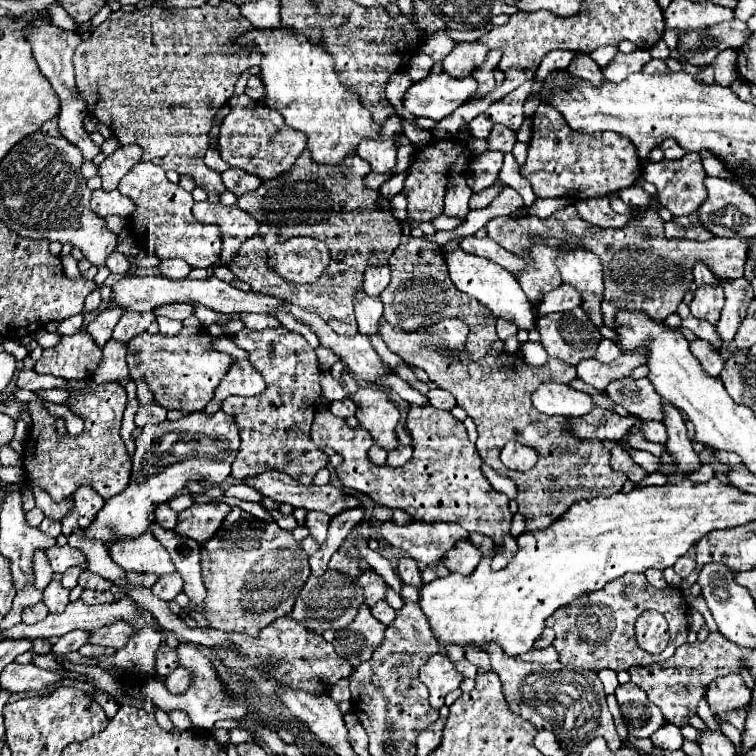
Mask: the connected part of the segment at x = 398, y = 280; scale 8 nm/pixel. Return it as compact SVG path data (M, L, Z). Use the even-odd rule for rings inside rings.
M409 237L407 243L401 243L393 251L389 259L389 269L391 283L379 299L385 305L383 317L393 327L399 327L409 333L419 331L423 327L431 327L443 319L457 317L469 325L469 337L463 345L463 351L471 361L479 361L481 357L485 357L487 347L499 339L495 333L495 315L491 315L491 311L487 311L487 307L483 307L477 299L463 295L463 291L459 291L455 283L451 283L445 255L437 243L429 241L427 237Z

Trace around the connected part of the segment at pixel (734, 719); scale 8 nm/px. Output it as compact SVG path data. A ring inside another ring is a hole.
M747 705L743 709L733 709L733 711L727 711L723 715L715 715L715 721L717 723L731 723L739 731L745 731L745 719L747 719L749 711L751 711L751 705Z

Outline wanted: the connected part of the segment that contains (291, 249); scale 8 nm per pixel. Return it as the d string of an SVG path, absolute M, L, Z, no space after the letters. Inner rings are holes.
M293 237L271 247L271 267L291 283L313 283L329 263L329 249L313 237Z

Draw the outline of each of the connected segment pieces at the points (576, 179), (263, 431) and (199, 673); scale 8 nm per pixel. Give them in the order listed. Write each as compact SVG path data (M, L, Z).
M539 105L533 115L533 135L527 161L519 173L531 183L535 197L571 197L573 201L609 195L631 187L643 173L635 145L618 133L591 135L572 130L553 107Z
M285 327L263 331L243 329L241 333L235 333L231 341L247 351L249 363L267 383L261 395L229 397L221 405L221 411L237 423L241 435L241 447L233 461L233 477L245 479L259 471L279 469L299 483L311 485L315 473L329 463L329 457L309 437L315 415L311 411L311 399L321 395L321 371L317 367L315 351L305 343L303 335L291 333Z
M181 643L181 645L177 647L177 655L179 655L179 663L181 663L185 669L193 671L193 683L191 683L191 687L189 687L185 693L181 693L181 695L173 695L173 693L169 693L169 691L165 691L163 683L147 683L147 685L143 687L143 693L145 693L159 709L163 709L163 711L181 709L181 711L185 711L185 713L191 717L193 727L201 727L201 729L211 729L213 723L219 721L219 719L241 719L241 717L245 715L245 705L243 705L243 701L235 701L235 699L231 699L231 697L225 695L225 691L223 691L223 687L221 687L221 683L219 683L219 679L217 679L215 667L213 667L211 659L209 659L205 653L201 653L201 651L195 649L195 647L189 647L189 645L183 645L183 643Z

